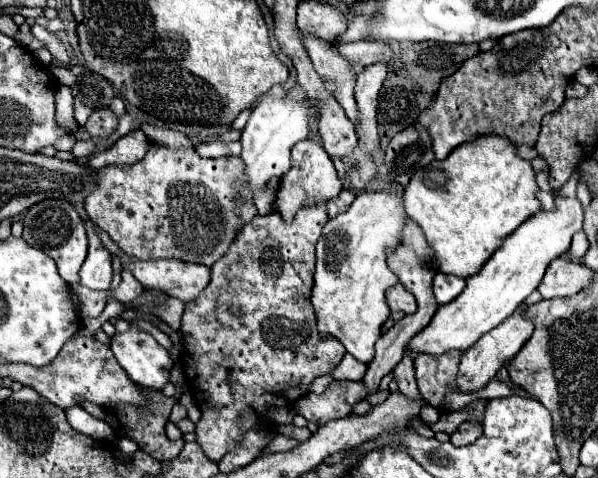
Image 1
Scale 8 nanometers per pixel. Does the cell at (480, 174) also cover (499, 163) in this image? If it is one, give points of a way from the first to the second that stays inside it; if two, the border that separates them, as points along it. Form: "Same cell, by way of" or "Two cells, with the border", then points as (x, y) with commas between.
Same cell, by way of (490, 173)

